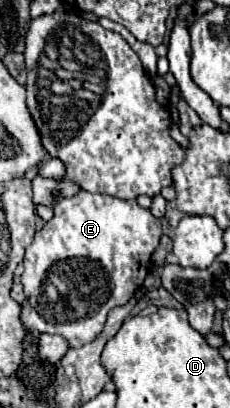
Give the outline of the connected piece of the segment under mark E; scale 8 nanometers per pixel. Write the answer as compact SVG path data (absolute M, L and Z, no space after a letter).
M79 191L77 195L55 203L53 209L55 215L35 233L33 243L25 249L21 283L27 301L23 303L21 321L31 331L55 333L65 337L71 347L79 347L95 341L105 327L107 313L117 305L125 305L143 285L151 265L151 253L161 239L161 221L155 219L149 209L139 207L137 201L123 201L87 191Z

